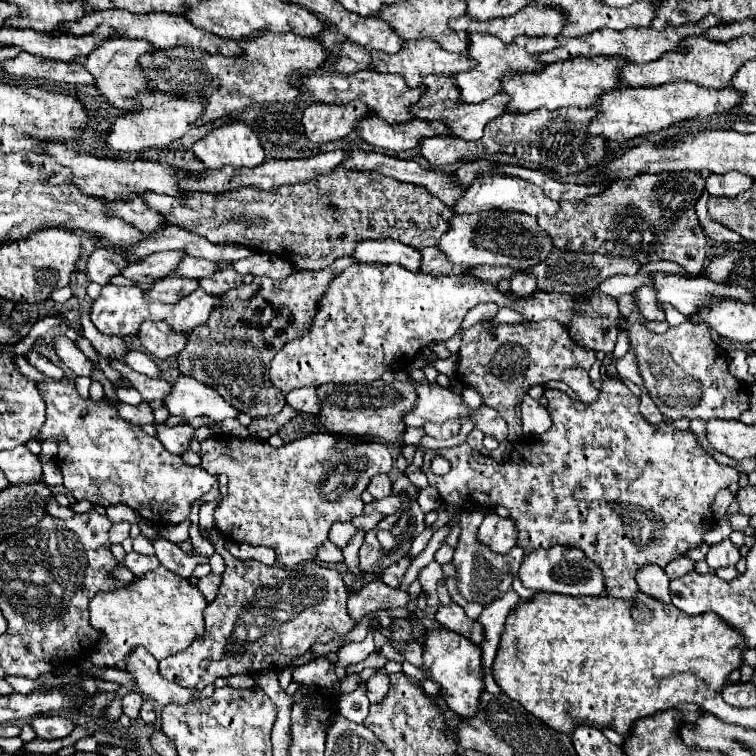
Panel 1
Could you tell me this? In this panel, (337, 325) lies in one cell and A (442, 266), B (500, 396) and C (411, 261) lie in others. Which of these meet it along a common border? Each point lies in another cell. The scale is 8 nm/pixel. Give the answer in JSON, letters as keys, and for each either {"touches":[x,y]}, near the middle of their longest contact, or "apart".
{"A":{"touches":[440,275]},"B":{"touches":[567,330]},"C":{"touches":[388,264]}}

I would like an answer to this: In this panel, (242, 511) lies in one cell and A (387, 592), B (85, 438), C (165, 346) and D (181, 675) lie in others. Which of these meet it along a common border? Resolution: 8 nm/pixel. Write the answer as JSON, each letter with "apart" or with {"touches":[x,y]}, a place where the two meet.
{"A":"apart","B":{"touches":[207,471]},"C":"apart","D":{"touches":[294,566]}}

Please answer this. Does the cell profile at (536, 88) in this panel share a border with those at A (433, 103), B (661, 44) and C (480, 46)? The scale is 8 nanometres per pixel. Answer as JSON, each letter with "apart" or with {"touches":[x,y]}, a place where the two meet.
{"A":{"touches":[507,99]},"B":{"touches":[587,56]},"C":{"touches":[516,72]}}

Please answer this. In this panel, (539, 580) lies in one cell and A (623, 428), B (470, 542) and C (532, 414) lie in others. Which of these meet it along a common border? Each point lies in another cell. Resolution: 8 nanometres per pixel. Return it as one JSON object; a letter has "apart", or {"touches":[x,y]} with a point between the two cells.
{"A":{"touches":[584,553]},"B":{"touches":[520,565]},"C":"apart"}

